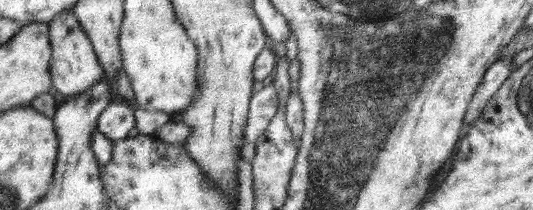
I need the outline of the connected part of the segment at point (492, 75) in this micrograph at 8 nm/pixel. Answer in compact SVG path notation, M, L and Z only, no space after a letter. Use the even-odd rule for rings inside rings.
M513 55L502 57L488 68L464 115L463 124L465 127L471 125L480 116L502 83L512 74L514 69L512 59Z

